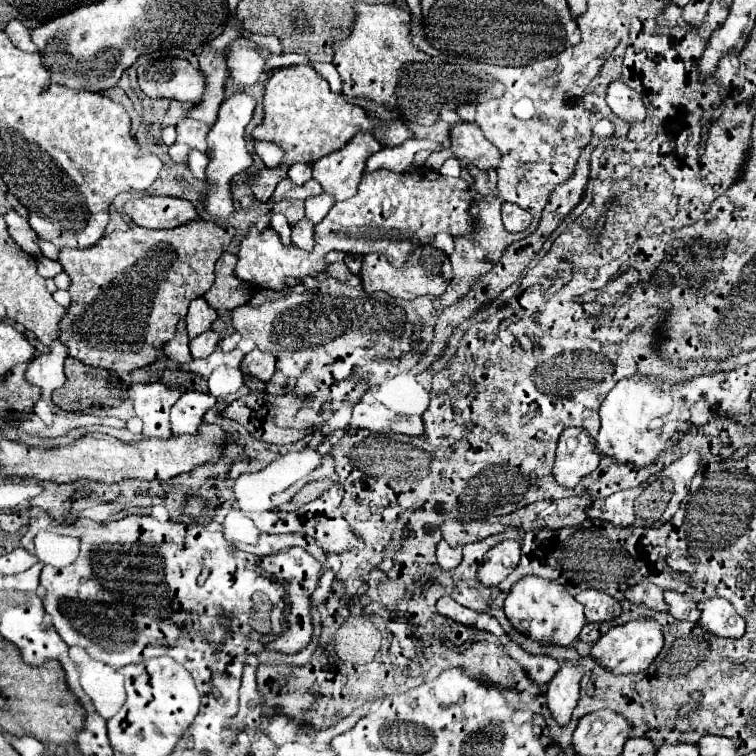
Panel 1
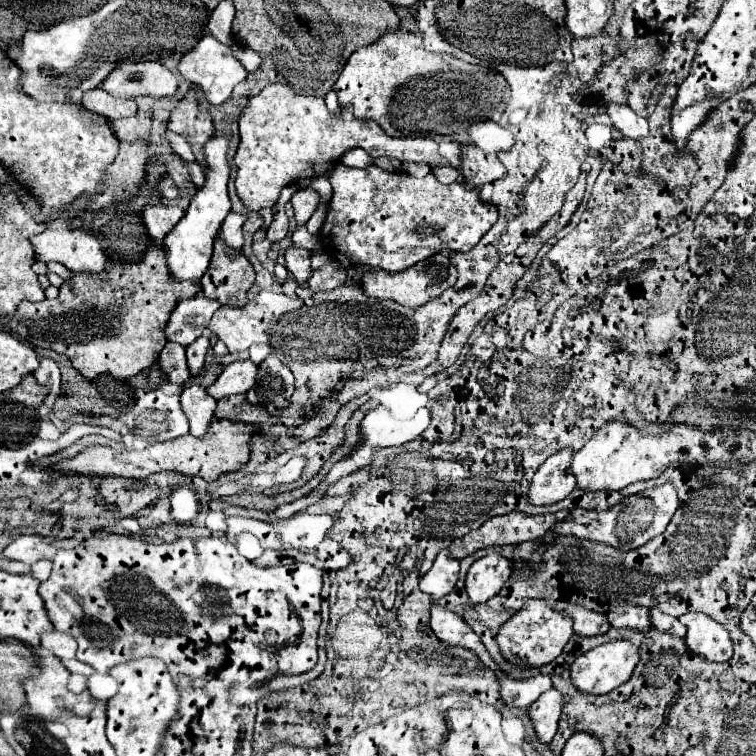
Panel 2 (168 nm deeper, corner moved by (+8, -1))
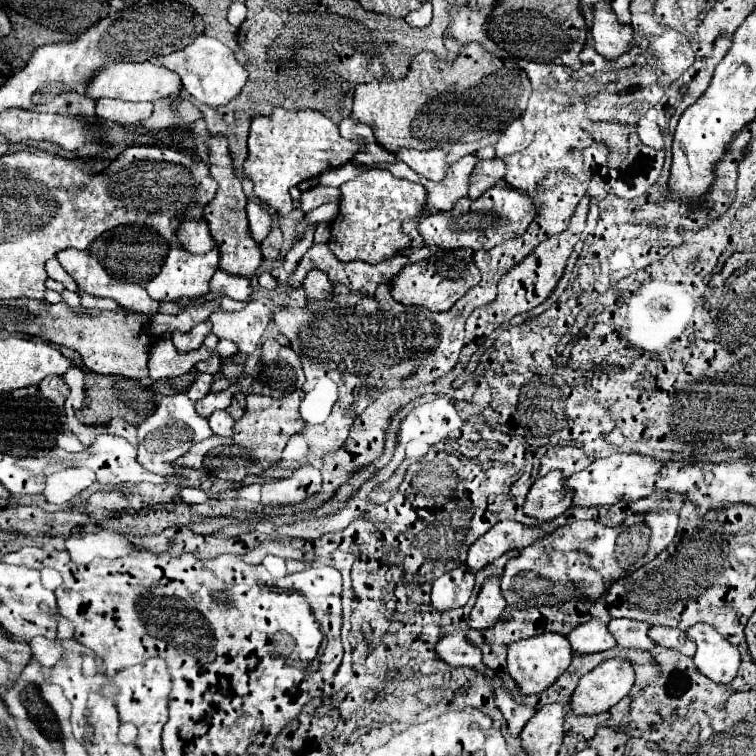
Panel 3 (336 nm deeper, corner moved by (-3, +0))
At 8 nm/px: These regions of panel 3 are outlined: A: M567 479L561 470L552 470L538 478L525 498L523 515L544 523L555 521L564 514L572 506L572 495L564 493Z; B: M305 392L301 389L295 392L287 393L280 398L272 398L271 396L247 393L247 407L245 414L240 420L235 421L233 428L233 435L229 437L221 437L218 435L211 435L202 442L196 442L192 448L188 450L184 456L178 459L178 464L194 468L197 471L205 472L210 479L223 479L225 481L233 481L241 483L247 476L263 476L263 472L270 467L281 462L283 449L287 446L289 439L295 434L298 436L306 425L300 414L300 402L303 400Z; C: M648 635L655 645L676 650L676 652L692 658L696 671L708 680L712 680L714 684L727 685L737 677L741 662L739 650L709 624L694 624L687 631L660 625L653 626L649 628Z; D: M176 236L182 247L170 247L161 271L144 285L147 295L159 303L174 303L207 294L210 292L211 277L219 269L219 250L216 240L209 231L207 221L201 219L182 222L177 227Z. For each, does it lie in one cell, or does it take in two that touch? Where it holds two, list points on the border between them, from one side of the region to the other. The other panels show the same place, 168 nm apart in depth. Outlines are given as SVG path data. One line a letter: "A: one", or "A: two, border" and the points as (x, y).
A: one
B: one
C: two, border (686, 631), (686, 636), (695, 647), (693, 658)
D: two, border (181, 247), (198, 254), (205, 253), (216, 247)

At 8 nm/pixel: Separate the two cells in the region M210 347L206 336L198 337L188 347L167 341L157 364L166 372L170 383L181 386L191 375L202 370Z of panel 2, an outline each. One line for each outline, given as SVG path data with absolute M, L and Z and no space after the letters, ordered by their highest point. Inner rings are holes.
M200 336L196 341L185 347L187 366L191 375L197 375L202 370L208 359L210 340L206 336Z
M173 341L166 342L157 364L166 372L169 382L174 385L181 386L191 376L187 366L185 347Z

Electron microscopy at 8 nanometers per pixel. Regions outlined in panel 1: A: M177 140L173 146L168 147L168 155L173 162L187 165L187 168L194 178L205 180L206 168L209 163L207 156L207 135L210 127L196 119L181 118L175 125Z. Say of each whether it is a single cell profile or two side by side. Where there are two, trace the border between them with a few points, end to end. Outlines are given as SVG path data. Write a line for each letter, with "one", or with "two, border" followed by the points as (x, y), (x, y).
A: two, border (206, 153), (193, 149), (187, 155), (187, 164)

